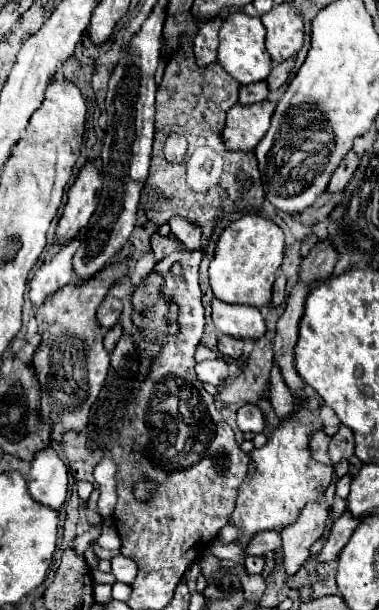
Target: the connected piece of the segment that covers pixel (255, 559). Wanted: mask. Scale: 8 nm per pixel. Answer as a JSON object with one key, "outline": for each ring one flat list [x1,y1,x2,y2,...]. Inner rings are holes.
{"outline":[[247,555,245,559,246,572,248,574,261,574,265,564,265,559,262,555,251,556]]}

